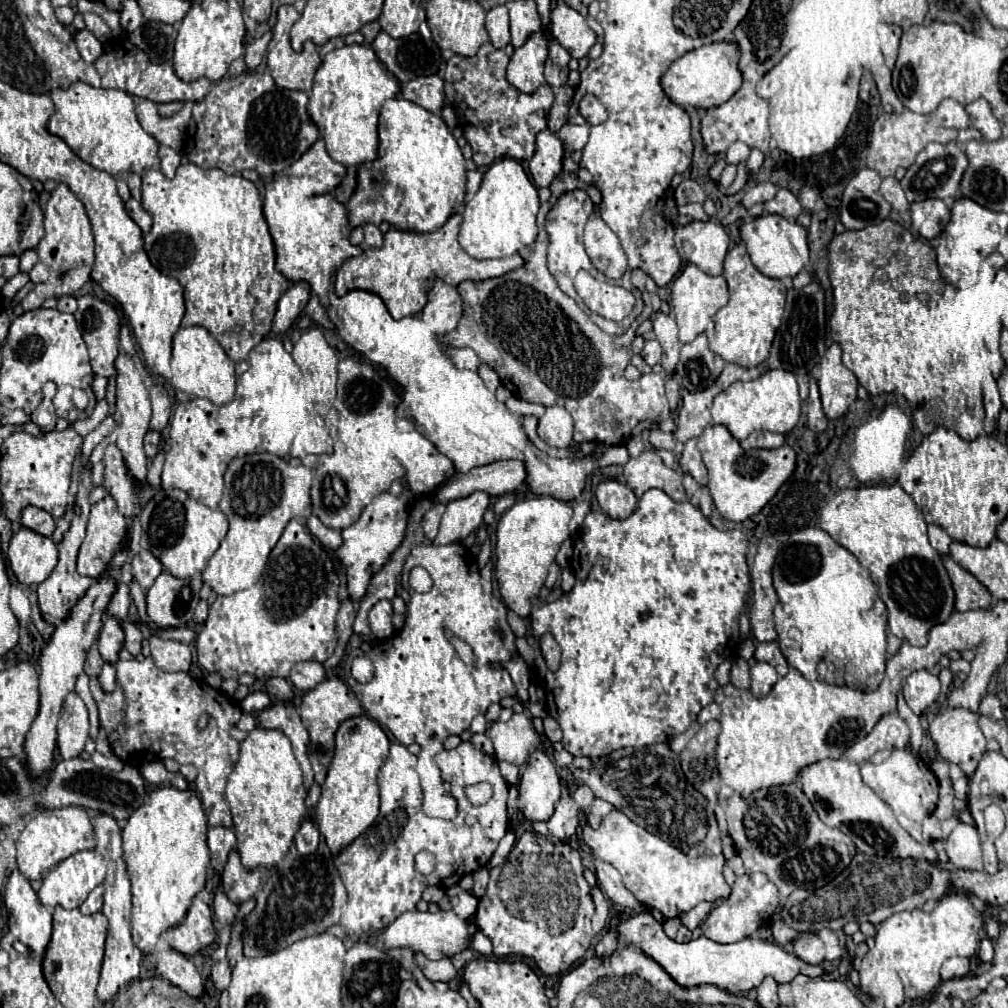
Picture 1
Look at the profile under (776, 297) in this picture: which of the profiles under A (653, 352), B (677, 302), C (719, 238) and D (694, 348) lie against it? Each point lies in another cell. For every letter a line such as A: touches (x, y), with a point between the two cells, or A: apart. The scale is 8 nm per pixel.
A: apart
B: touches (725, 304)
C: touches (724, 259)
D: touches (714, 352)

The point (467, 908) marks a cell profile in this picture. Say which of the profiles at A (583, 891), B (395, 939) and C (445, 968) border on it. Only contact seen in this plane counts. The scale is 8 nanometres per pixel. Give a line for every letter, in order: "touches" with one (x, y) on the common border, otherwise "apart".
A: touches (476, 909)
B: touches (459, 916)
C: apart

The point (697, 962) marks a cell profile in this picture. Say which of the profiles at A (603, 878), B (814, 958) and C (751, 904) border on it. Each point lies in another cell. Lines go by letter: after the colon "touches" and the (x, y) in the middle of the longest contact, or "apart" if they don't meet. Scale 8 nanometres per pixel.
A: touches (638, 912)
B: touches (803, 960)
C: touches (727, 942)

